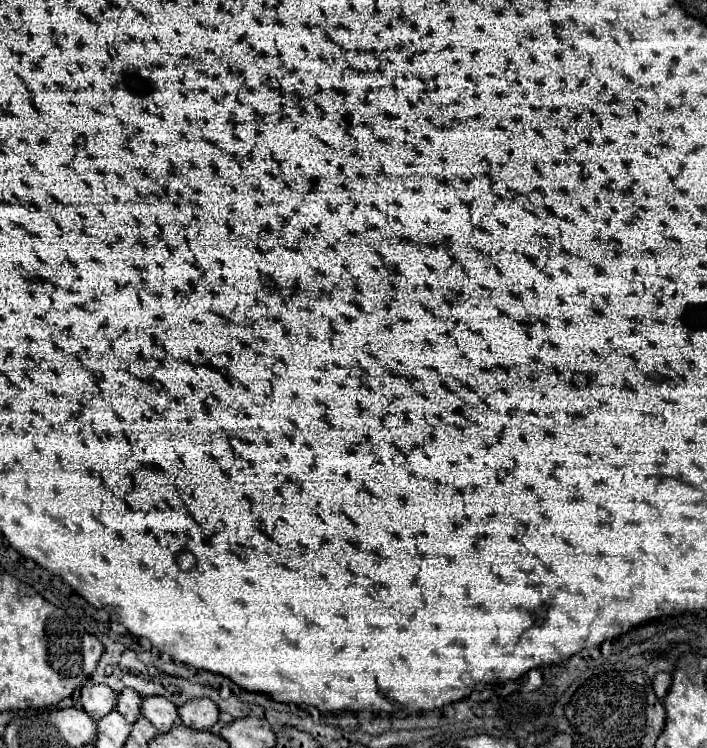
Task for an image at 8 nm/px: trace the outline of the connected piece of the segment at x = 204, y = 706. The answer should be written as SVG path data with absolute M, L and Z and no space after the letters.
M192 698L178 708L184 726L194 730L208 730L218 720L218 708L210 698Z

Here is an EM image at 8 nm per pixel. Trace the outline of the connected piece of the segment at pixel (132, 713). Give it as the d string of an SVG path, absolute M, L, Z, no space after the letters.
M124 688L118 696L116 710L132 724L140 714L140 704L142 704L142 698L138 696L138 692L132 690L132 688Z

